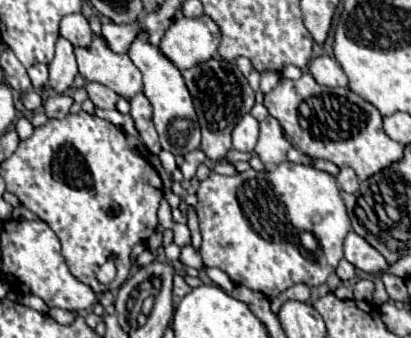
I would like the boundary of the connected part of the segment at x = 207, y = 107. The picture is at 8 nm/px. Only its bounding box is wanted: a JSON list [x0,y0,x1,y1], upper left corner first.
[182,57,254,163]

